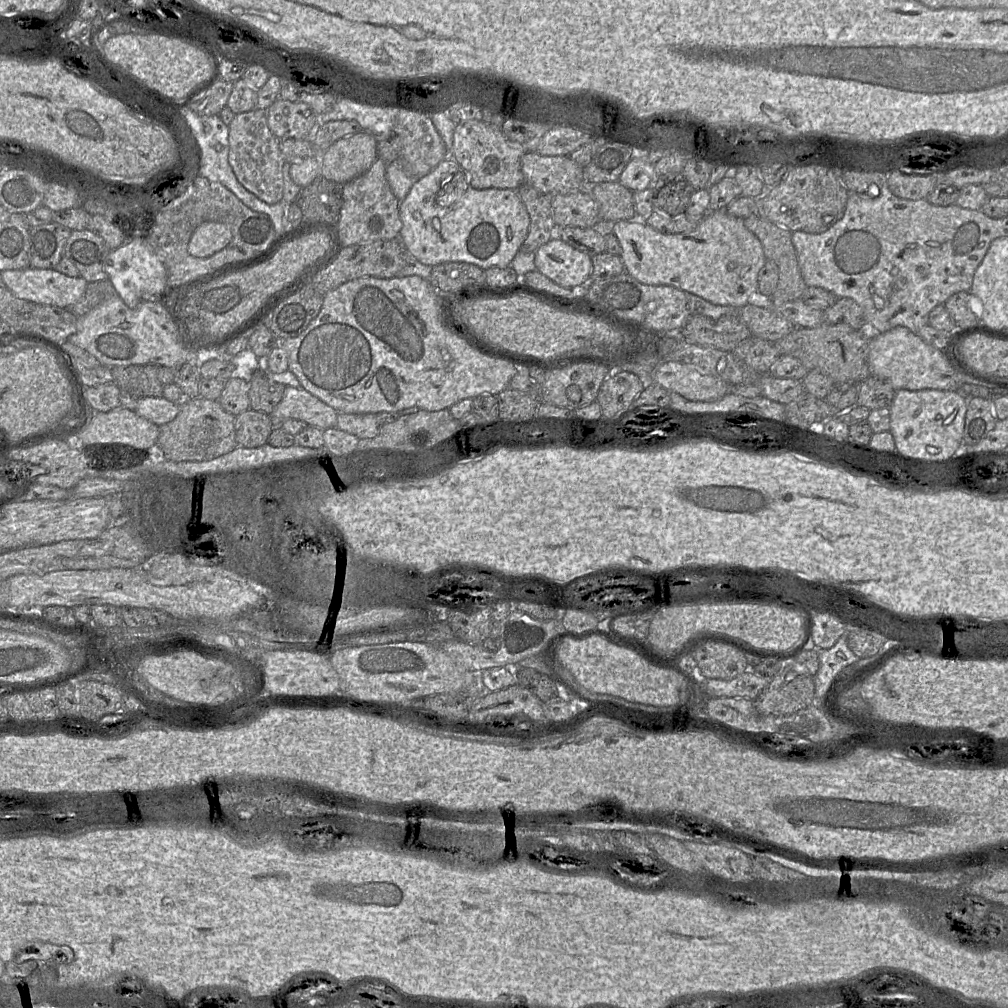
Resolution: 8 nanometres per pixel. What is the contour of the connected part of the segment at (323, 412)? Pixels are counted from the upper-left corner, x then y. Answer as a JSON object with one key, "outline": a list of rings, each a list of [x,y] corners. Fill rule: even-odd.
{"outline":[[[285,386],[283,397],[269,414],[274,426],[286,419],[304,421],[321,430],[336,427],[337,411],[302,387]]]}

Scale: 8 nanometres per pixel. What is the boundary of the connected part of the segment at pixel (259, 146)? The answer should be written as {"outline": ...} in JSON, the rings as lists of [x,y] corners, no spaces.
{"outline":[[[253,109],[236,114],[229,127],[229,164],[243,187],[267,204],[273,205],[283,198],[283,165],[285,159],[279,149],[279,139],[270,131],[267,110]]]}

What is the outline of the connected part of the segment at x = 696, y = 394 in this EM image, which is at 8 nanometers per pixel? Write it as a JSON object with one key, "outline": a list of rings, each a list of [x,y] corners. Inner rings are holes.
{"outline":[[[660,361],[653,370],[653,383],[693,402],[721,399],[730,393],[730,385],[700,367],[676,361]]]}

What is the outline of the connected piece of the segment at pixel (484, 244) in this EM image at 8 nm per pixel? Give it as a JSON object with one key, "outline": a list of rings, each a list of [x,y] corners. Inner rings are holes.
{"outline":[[[452,157],[443,159],[413,184],[406,197],[400,201],[399,217],[402,221],[399,238],[407,251],[422,264],[435,266],[446,262],[467,262],[484,270],[491,266],[509,266],[530,226],[529,214],[517,189],[474,188],[469,184],[468,175]],[[448,183],[454,183],[456,201],[448,207],[441,207],[436,203],[436,197],[440,189]]]}

